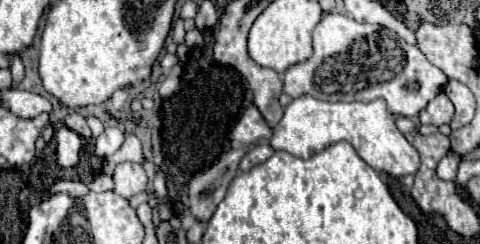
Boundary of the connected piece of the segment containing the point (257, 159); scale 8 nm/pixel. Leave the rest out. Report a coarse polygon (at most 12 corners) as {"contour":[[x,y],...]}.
{"contour":[[267,142],[257,144],[243,156],[239,168],[249,170],[271,154]]}

